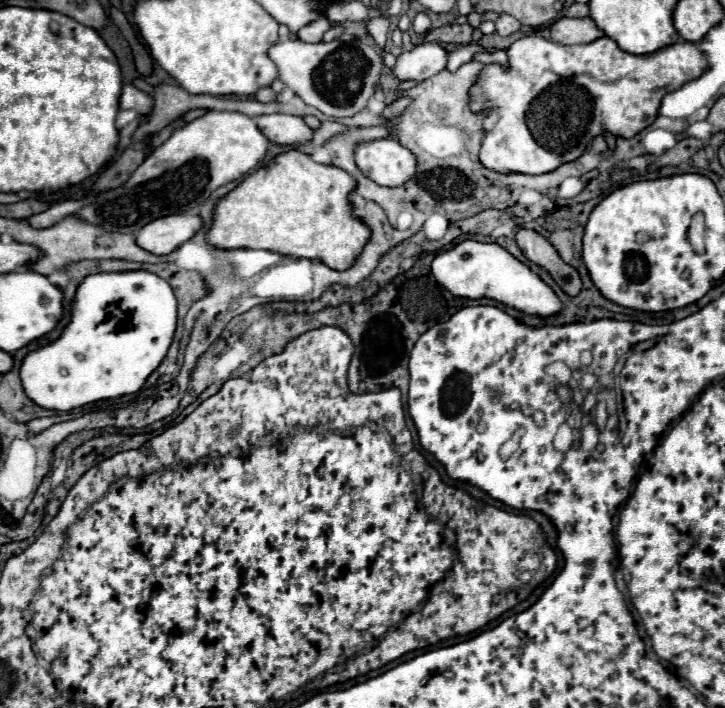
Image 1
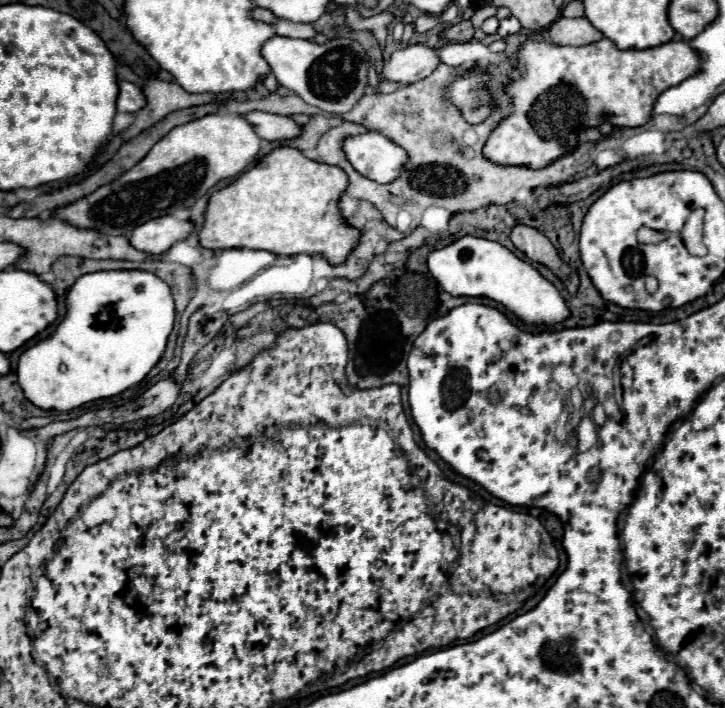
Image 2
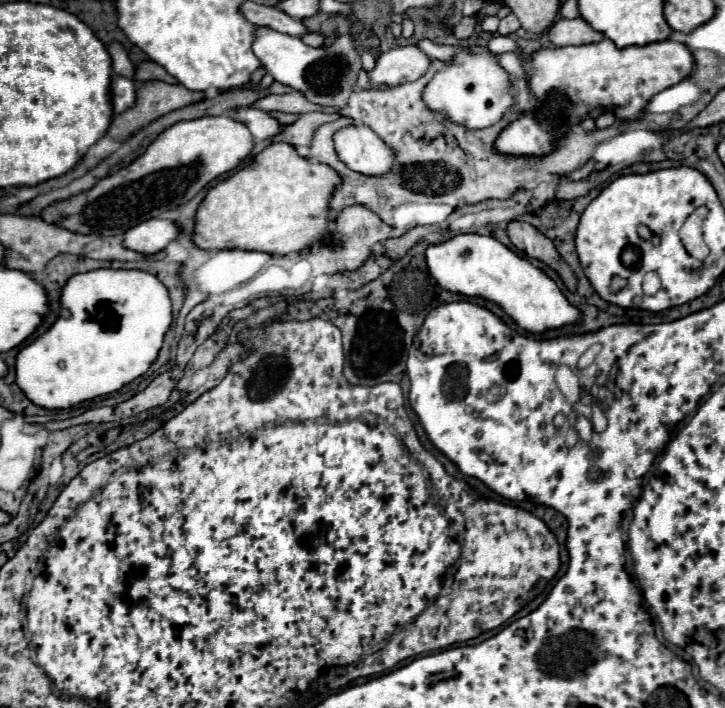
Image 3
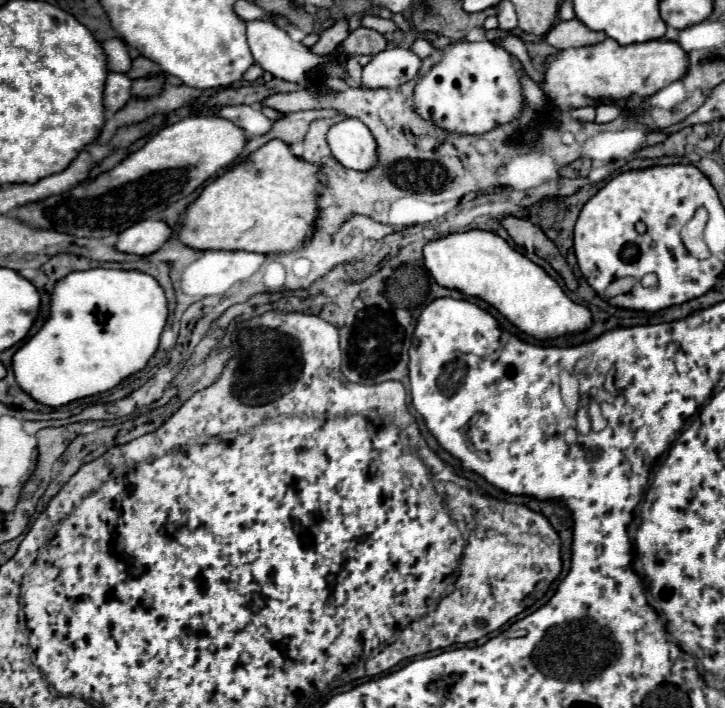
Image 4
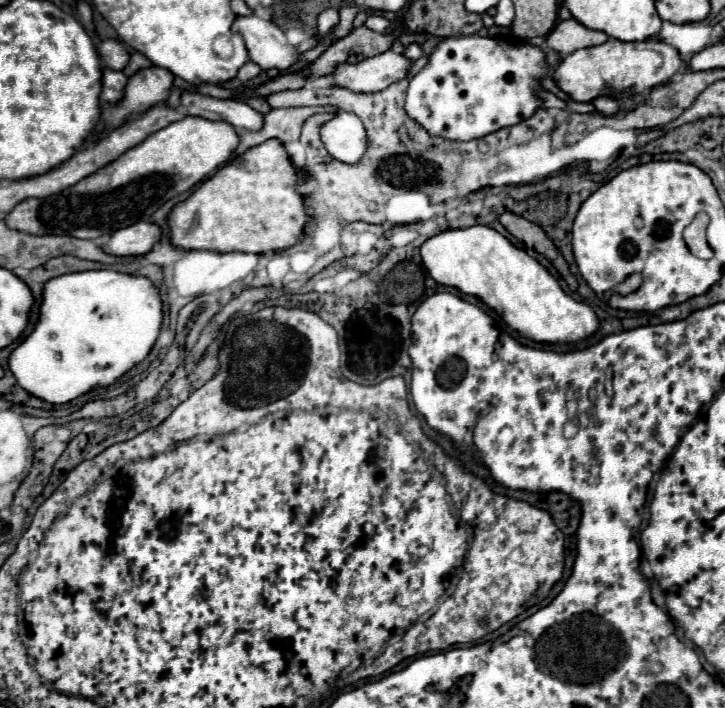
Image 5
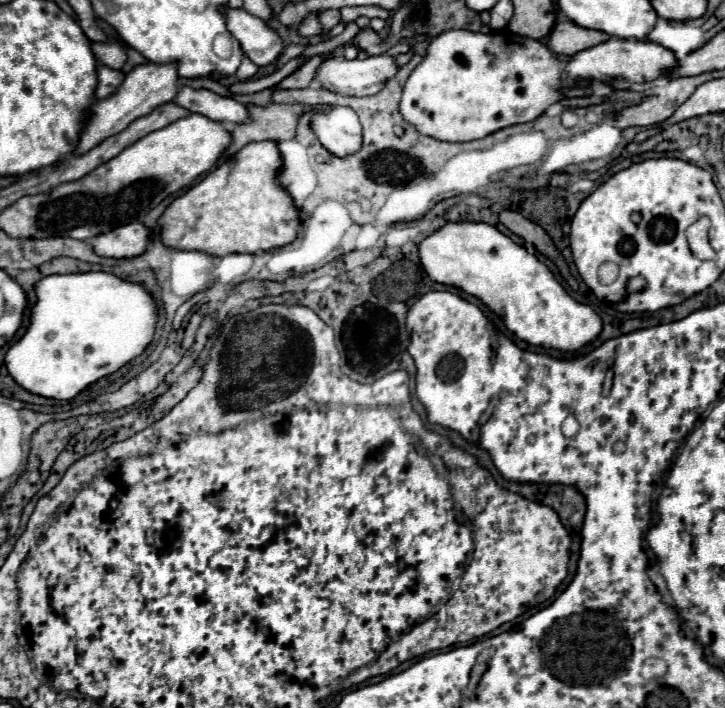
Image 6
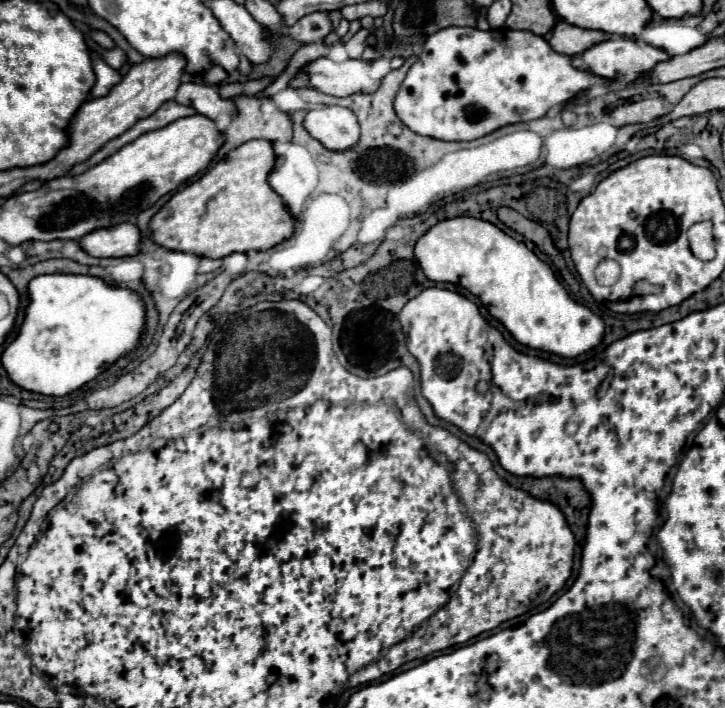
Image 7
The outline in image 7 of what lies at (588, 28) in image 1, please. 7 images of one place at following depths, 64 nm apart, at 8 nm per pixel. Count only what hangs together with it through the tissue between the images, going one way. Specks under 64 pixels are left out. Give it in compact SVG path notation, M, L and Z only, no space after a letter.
M560 20L550 36L550 46L566 56L576 56L604 40L610 40L608 32L600 32L600 30L584 30L578 26L572 26L564 20Z

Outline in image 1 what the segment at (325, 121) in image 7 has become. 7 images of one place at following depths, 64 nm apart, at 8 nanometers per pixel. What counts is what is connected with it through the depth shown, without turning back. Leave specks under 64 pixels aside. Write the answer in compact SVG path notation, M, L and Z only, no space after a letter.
M394 138L360 142L354 148L354 162L380 186L402 186L416 174L414 154Z

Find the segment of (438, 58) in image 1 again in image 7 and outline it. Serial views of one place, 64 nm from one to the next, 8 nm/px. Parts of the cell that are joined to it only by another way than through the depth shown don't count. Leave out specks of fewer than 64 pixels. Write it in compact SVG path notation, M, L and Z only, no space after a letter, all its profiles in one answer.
M318 58L300 68L308 74L308 86L330 96L350 96L354 92L374 92L378 82L368 76L370 62L346 60L332 62L330 58Z

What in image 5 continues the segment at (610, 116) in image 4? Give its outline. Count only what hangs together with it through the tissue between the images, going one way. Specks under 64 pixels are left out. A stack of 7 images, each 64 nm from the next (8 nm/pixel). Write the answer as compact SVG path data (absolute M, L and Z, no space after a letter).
M599 96L593 101L595 109L602 114L602 116L612 116L619 111L616 100L609 96Z

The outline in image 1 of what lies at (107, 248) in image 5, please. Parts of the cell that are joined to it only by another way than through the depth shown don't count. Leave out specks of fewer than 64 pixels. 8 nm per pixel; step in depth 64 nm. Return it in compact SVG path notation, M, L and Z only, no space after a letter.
M172 214L162 216L160 220L148 222L140 232L136 234L136 244L140 248L152 252L152 254L170 254L180 244L190 240L198 230L202 228L200 216L184 216L184 214Z

